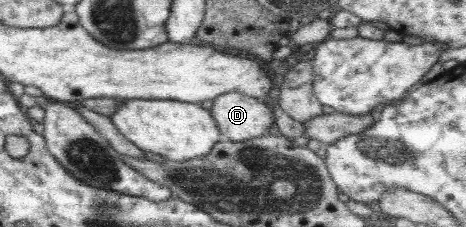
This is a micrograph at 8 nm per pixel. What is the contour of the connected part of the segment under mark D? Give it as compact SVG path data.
M234 91L212 99L209 111L223 139L232 142L262 136L269 132L274 122L268 101Z

